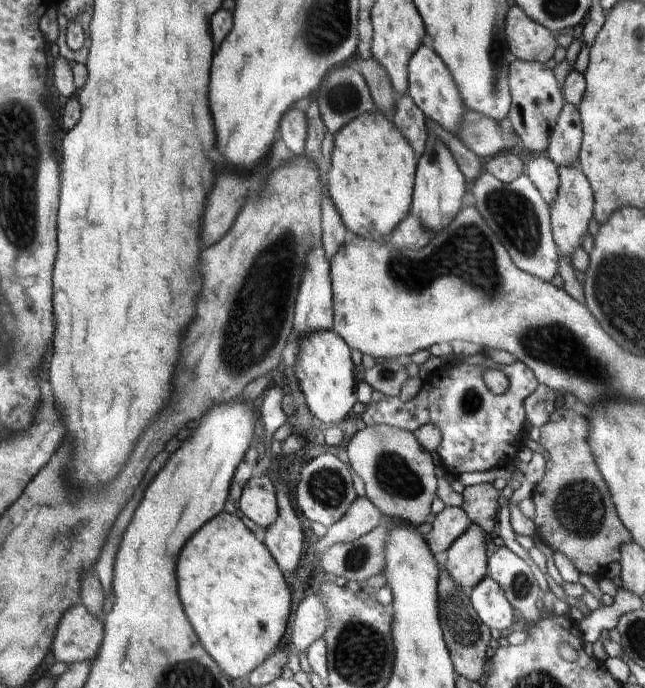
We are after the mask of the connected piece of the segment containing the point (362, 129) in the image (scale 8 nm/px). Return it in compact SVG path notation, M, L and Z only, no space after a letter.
M377 111L362 114L343 126L334 136L334 148L330 170L327 172L326 186L332 198L332 204L336 206L349 235L360 236L374 242L383 242L389 238L411 211L415 190L414 176L416 174L414 172L418 172L414 148L404 134L396 130L394 124L386 120L382 113Z

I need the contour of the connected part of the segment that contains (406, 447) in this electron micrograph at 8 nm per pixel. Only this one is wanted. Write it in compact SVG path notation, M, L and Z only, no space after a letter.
M366 426L359 430L351 438L347 452L349 465L356 471L358 477L364 481L366 497L378 508L385 518L397 518L412 525L424 524L424 508L430 508L434 496L436 496L436 474L432 456L426 452L411 431L402 430L392 426Z

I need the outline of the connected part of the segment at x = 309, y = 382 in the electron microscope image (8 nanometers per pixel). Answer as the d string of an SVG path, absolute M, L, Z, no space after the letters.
M332 329L310 332L300 338L294 374L311 414L324 424L342 422L358 402L354 384L354 364L350 360L350 350L346 343L347 341Z

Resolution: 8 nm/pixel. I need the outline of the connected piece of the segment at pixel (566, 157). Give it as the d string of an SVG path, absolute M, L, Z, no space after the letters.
M568 103L559 114L558 127L551 137L548 156L560 166L575 166L578 163L583 130L578 105Z

